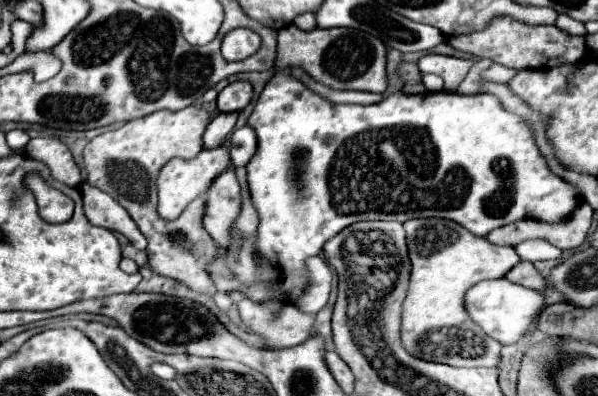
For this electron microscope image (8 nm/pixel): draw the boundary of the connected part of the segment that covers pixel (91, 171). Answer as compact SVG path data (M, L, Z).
M195 105L179 111L155 111L141 119L127 121L115 131L97 135L85 145L85 169L89 183L109 193L121 207L127 209L131 219L147 237L147 267L161 275L175 279L189 289L205 295L215 295L215 287L207 273L207 265L217 257L217 243L211 235L203 233L205 203L193 203L179 219L165 221L157 213L157 175L161 167L173 159L193 159L201 149L201 137L209 125L209 113Z

